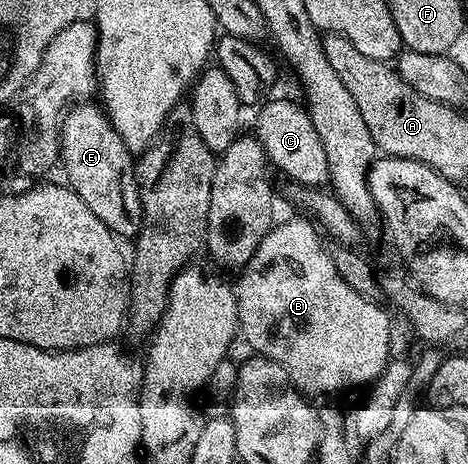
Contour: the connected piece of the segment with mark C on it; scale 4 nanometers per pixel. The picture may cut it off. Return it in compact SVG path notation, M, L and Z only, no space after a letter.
M269 100L256 111L256 137L265 145L265 154L270 163L277 166L290 179L290 183L299 186L324 187L329 181L327 154L323 152L323 140L311 124L311 116L304 105L296 106L293 102L273 102Z

